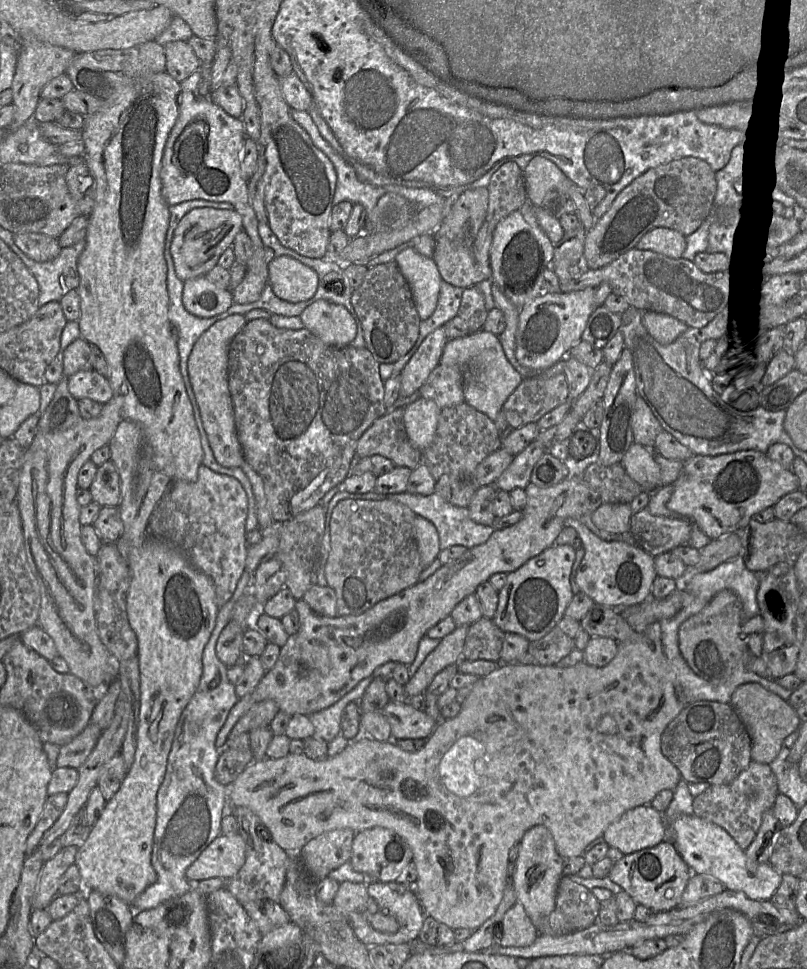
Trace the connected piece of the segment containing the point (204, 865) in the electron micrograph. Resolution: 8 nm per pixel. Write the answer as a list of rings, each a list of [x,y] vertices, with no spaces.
[[[239,832],[220,834],[187,868],[185,876],[190,883],[211,878],[229,880],[245,863],[246,846]]]

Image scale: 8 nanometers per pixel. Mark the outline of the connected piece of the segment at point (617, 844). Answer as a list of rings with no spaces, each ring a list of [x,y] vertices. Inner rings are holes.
[[[650,805],[638,806],[626,811],[616,821],[611,823],[602,835],[609,847],[617,848],[624,855],[651,848],[668,839],[668,826],[664,814],[656,811]]]

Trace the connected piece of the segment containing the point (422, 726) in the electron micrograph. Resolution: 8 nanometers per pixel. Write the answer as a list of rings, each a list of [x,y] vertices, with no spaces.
[[[389,702],[382,710],[391,727],[392,740],[427,739],[438,723],[425,711],[419,711],[408,702]]]

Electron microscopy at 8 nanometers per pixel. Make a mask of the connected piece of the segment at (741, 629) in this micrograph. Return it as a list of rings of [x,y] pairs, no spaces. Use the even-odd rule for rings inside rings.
[[[731,590],[718,592],[698,613],[687,618],[678,629],[678,647],[689,668],[710,684],[723,683],[745,652],[760,657],[764,621],[760,615],[745,619],[742,603]]]

